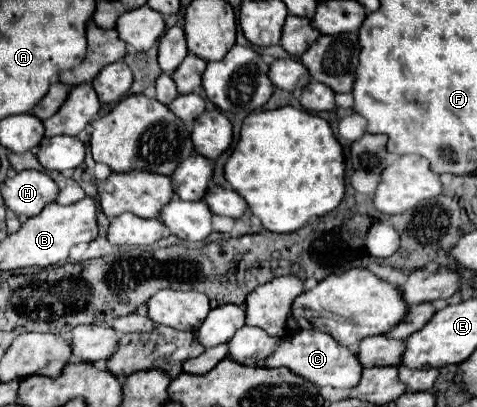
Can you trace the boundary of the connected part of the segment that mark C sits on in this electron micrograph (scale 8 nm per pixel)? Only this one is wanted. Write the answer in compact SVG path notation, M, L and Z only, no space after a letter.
M296 331L282 339L274 353L264 361L264 367L288 367L292 373L312 381L318 387L330 385L336 389L352 389L360 381L362 365L354 351L336 343L328 333L322 331Z

